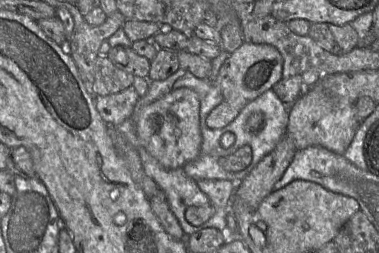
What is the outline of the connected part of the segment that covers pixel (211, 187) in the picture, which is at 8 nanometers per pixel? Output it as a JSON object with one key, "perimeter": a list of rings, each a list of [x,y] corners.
{"perimeter":[[[201,179],[196,183],[201,191],[208,196],[215,211],[213,220],[207,224],[202,224],[200,228],[212,227],[223,231],[227,227],[226,216],[231,212],[232,197],[235,194],[237,184],[227,179]]]}

